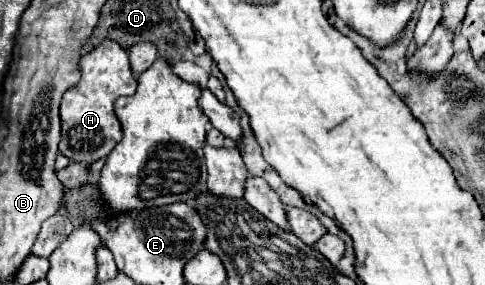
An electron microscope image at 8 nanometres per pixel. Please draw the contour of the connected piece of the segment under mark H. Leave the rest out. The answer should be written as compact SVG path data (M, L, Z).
M104 40L92 52L84 54L82 60L82 78L80 82L66 90L60 104L62 118L62 140L60 152L76 162L94 162L98 158L106 158L106 154L120 142L122 124L114 114L114 102L120 96L136 94L136 78L130 70L128 50L124 50L118 42Z

